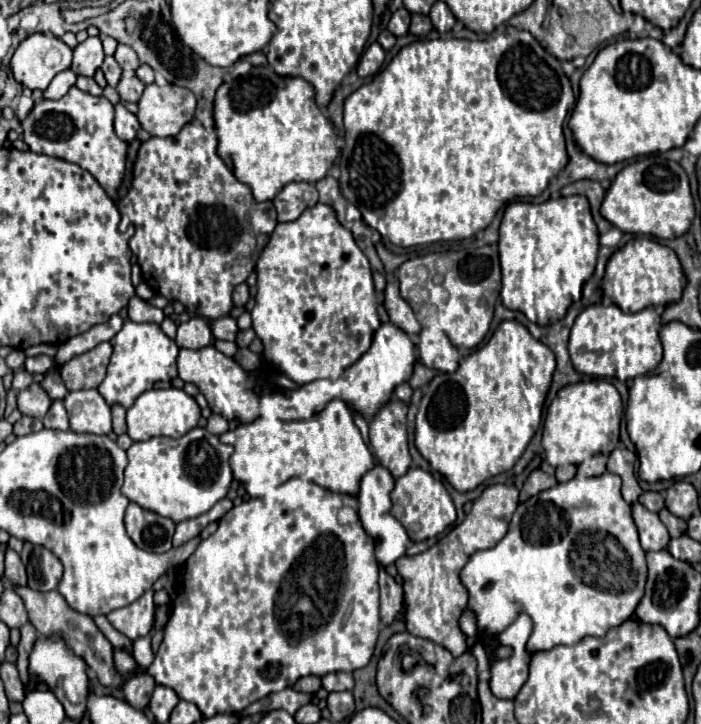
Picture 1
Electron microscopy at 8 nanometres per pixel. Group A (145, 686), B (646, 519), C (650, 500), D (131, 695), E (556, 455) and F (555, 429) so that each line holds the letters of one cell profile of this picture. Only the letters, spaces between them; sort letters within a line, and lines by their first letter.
A D
B
C
E F

